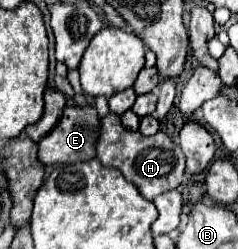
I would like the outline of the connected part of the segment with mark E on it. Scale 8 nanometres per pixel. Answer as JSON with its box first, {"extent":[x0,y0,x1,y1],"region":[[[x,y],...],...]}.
{"extent":[38,107,100,165],"region":[[[66,107],[58,125],[38,143],[38,159],[44,165],[76,163],[96,157],[96,139],[100,133],[100,117],[94,107]]]}

